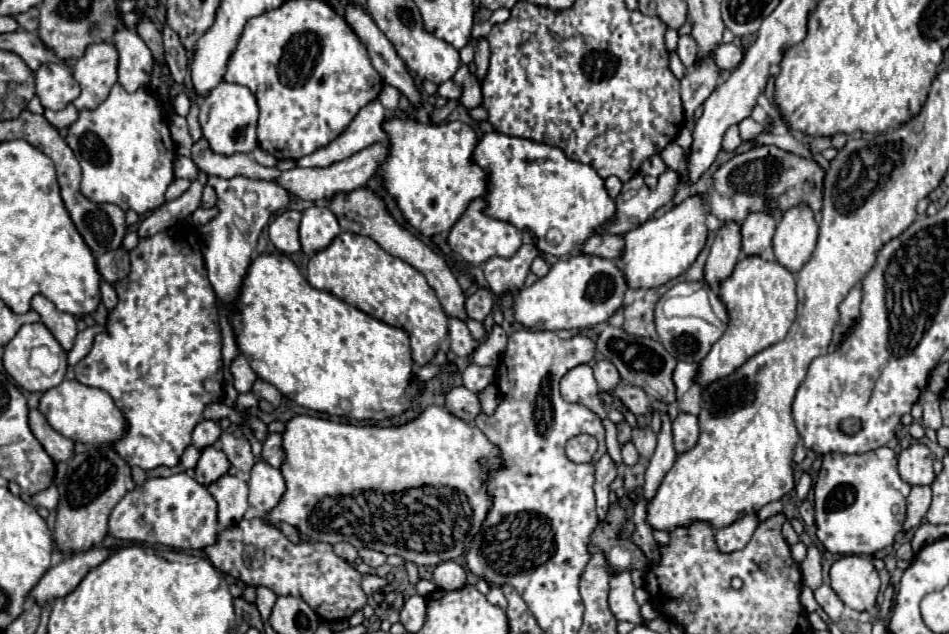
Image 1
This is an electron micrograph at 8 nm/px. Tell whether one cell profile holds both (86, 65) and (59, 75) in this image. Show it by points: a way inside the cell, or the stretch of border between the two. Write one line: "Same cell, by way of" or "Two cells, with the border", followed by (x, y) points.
Two cells, with the border (71, 66), (73, 78), (75, 78), (75, 80), (79, 83), (81, 89), (80, 96), (77, 96), (77, 99), (73, 100), (73, 103)

